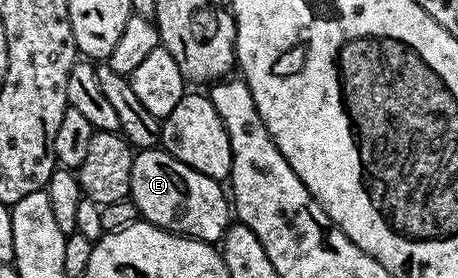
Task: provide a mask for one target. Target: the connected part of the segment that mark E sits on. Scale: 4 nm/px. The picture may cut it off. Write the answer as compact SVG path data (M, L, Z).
M160 146L140 149L134 155L129 196L144 223L154 224L156 228L162 228L165 232L175 232L179 236L192 236L195 240L217 242L224 237L231 223L231 200L226 189L218 181L207 178L207 174L191 170L191 166L179 162L179 158L175 158Z

